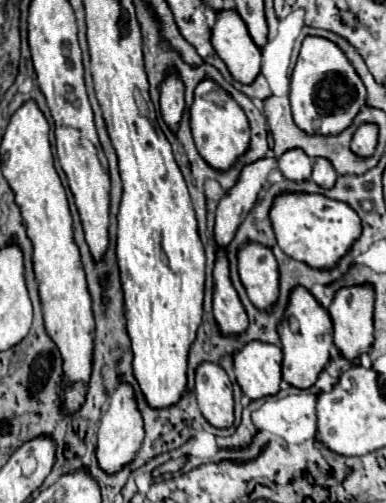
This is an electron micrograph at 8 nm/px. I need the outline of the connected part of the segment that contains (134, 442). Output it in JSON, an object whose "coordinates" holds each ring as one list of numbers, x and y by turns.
{"coordinates":[[118,384,106,412,100,418,98,424,98,432,96,432,96,458,98,458,98,466,106,472,106,474,116,474,118,470,122,470,126,464,130,464,140,446,142,446,142,438,144,438,144,428,142,428,142,416,136,408,134,402,134,390,130,384]]}

